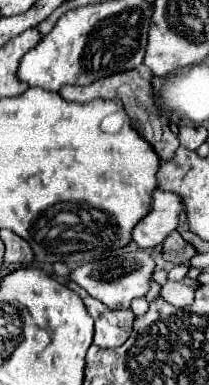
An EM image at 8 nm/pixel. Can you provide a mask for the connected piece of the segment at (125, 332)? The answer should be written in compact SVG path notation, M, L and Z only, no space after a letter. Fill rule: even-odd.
M87 296L83 302L89 314L95 318L93 344L101 348L113 348L121 346L129 338L135 320L135 314L131 310L111 310L91 296Z

